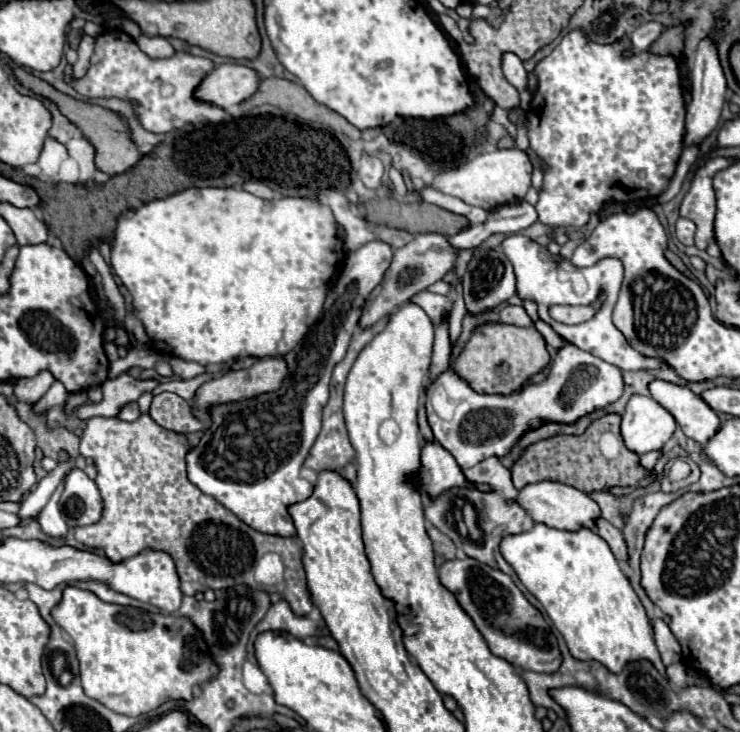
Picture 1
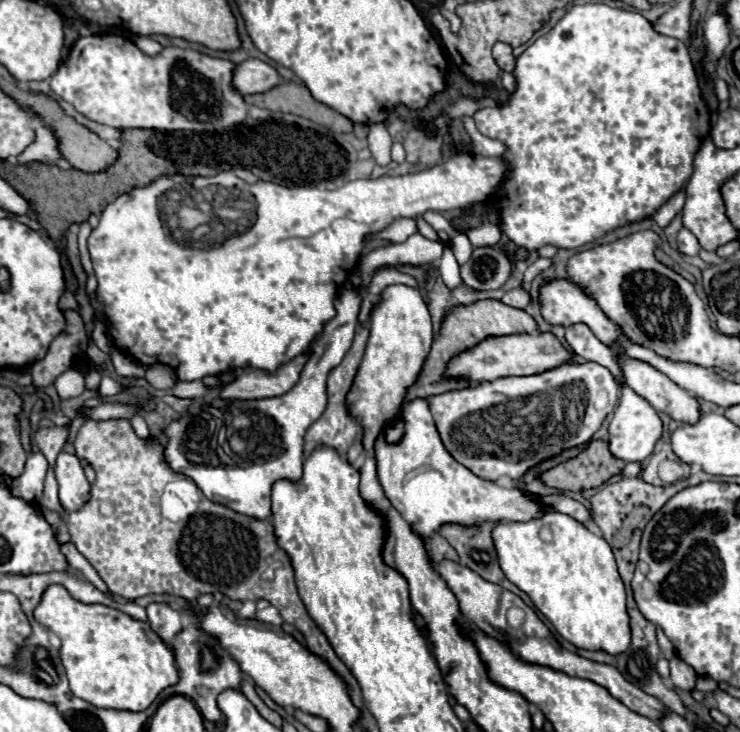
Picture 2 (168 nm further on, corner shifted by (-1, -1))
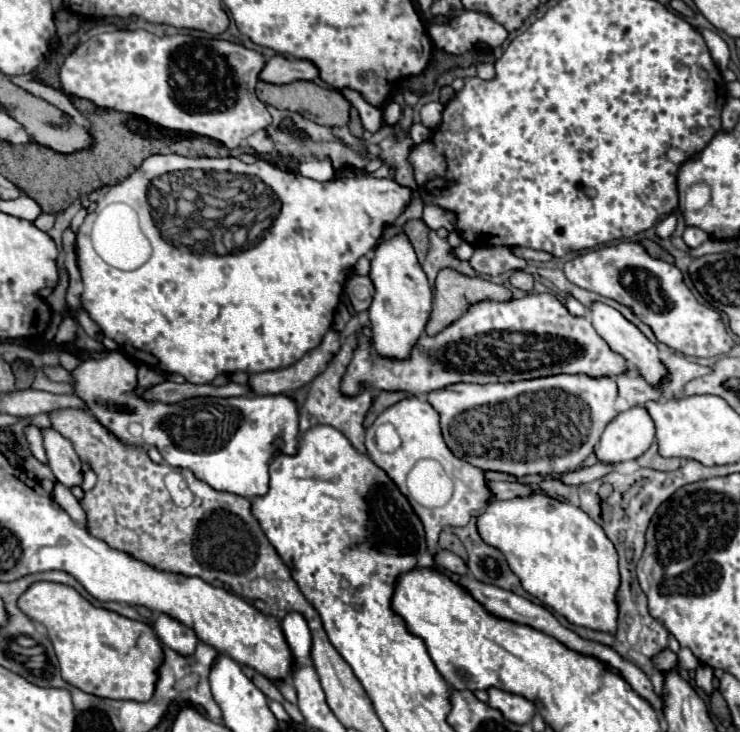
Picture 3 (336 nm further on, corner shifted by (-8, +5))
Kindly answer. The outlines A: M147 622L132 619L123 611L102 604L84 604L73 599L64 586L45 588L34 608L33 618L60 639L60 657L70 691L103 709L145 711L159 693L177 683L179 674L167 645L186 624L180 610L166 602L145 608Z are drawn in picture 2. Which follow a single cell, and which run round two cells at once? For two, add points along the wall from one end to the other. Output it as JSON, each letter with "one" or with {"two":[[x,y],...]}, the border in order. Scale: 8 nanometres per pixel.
{"A":{"two":[[148,621],[151,630],[167,644]]}}

